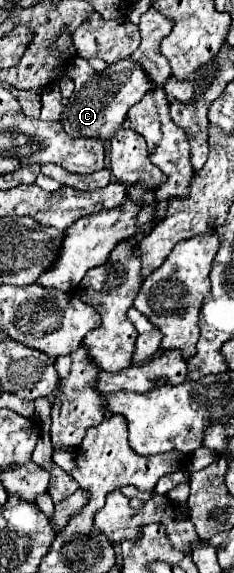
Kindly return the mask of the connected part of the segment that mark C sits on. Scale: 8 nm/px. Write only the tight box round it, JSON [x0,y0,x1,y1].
[60,57,156,139]

